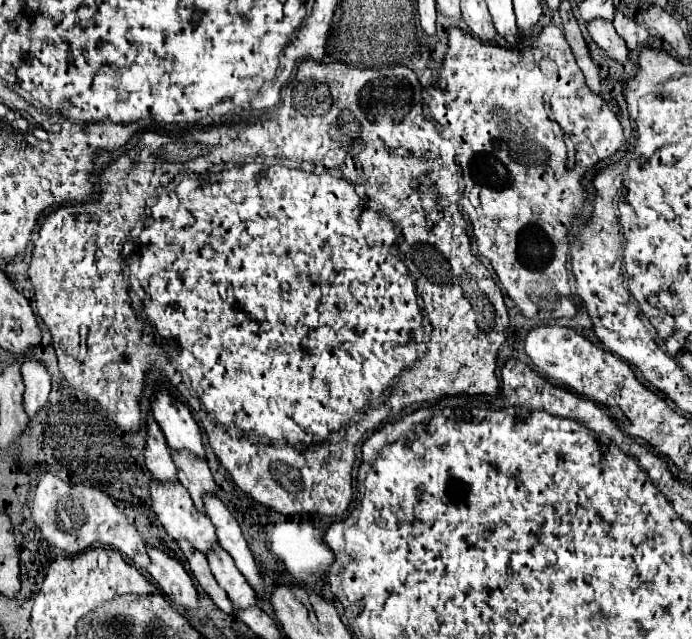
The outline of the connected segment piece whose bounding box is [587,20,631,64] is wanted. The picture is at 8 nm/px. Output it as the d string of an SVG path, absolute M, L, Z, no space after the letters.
M589 22L587 24L589 28L589 34L593 38L593 42L607 52L609 58L613 58L615 62L619 64L629 64L631 58L629 58L629 50L625 46L625 40L615 32L613 24L611 22Z

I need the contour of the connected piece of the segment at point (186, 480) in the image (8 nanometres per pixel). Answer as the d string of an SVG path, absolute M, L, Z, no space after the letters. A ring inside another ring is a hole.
M171 452L173 460L175 460L175 466L177 466L177 476L179 476L179 482L189 490L195 506L199 512L207 514L205 512L205 504L203 504L203 496L205 494L213 494L217 496L217 484L211 476L211 470L205 462L201 462L199 458L193 458L193 454L175 454Z

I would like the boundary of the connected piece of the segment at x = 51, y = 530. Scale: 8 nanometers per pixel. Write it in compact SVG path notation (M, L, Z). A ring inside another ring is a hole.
M45 474L35 490L31 516L37 530L41 532L41 538L47 540L57 550L61 550L63 554L77 554L77 552L93 548L95 544L101 544L101 546L119 550L123 556L131 560L131 564L139 572L147 574L145 570L149 566L149 556L147 556L141 536L127 522L123 512L119 512L113 500L97 488L69 484L53 474ZM73 530L75 530L75 544L73 544Z

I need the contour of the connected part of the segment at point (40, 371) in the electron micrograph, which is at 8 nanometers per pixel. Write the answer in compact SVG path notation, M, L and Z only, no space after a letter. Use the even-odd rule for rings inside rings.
M27 360L21 364L21 374L23 374L23 408L29 418L35 418L39 410L48 402L49 392L51 392L51 378L41 362Z

